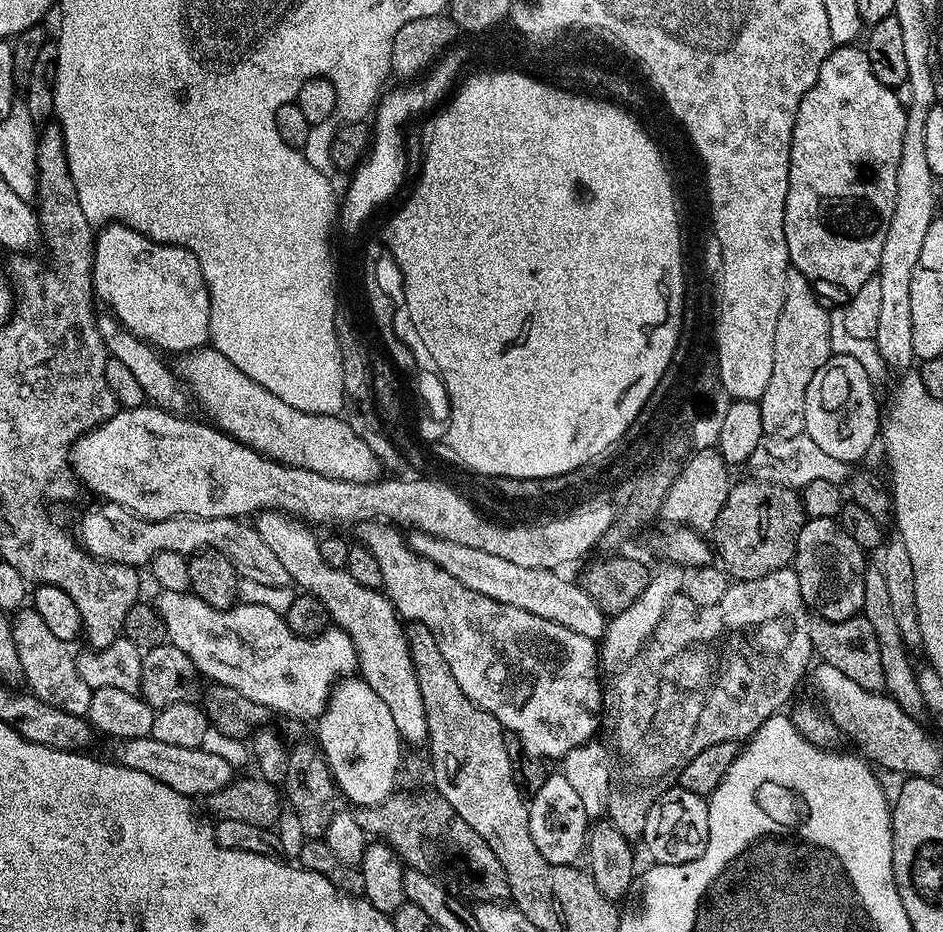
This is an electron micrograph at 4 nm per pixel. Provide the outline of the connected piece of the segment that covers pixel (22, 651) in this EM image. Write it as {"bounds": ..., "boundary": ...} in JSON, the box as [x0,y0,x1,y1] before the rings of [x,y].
{"bounds":[11,608,92,717],"boundary":[[[31,608],[17,611],[11,619],[12,637],[23,679],[28,680],[27,687],[32,695],[56,709],[66,710],[75,716],[85,717],[90,706],[92,688],[86,685],[78,674],[76,656],[71,652],[71,645],[54,636],[46,622]]]}

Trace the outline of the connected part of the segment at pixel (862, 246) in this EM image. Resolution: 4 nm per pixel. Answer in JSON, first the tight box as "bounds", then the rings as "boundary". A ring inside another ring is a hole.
{"bounds":[784,46,908,294],"boundary":[[[836,46],[832,53],[822,62],[818,70],[818,78],[810,90],[802,98],[798,106],[798,114],[794,122],[794,134],[792,135],[792,148],[794,150],[794,168],[790,168],[788,175],[788,193],[786,194],[786,210],[784,211],[784,229],[786,230],[786,246],[791,267],[801,272],[806,279],[824,284],[833,284],[836,288],[845,288],[845,293],[851,294],[858,291],[870,279],[873,279],[880,271],[880,259],[882,258],[882,245],[886,243],[886,230],[890,230],[890,218],[894,218],[894,204],[898,198],[898,162],[902,158],[902,138],[906,138],[906,118],[908,110],[903,99],[896,97],[893,89],[887,88],[878,78],[874,78],[874,70],[870,70],[870,58],[863,47]],[[800,140],[806,144],[806,140],[816,142],[816,150],[820,154],[800,154]]]}

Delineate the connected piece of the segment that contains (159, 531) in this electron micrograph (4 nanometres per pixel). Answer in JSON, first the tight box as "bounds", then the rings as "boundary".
{"bounds":[78,503,292,588],"boundary":[[[105,503],[103,507],[92,508],[81,518],[80,536],[78,535],[79,543],[84,551],[90,556],[95,556],[97,560],[103,560],[109,564],[127,564],[129,566],[144,564],[144,566],[148,566],[151,565],[152,559],[163,552],[177,552],[189,557],[207,550],[218,554],[226,554],[226,558],[230,558],[230,562],[235,566],[237,573],[245,580],[253,580],[267,588],[286,588],[292,584],[286,566],[282,566],[281,560],[274,555],[274,550],[270,550],[270,546],[266,546],[266,542],[262,542],[262,534],[258,534],[256,527],[243,519],[234,516],[230,518],[175,516],[165,520],[144,520],[117,504]]]}

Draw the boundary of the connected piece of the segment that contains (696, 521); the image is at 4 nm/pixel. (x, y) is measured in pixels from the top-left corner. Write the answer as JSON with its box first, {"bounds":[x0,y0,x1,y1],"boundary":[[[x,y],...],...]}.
{"bounds":[659,446,734,534],"boundary":[[[709,446],[701,452],[696,452],[687,457],[683,468],[674,478],[669,493],[662,502],[659,515],[669,520],[669,525],[683,526],[693,529],[701,534],[715,528],[716,519],[726,502],[728,492],[734,483],[733,477],[728,477],[730,466],[715,447]]]}

